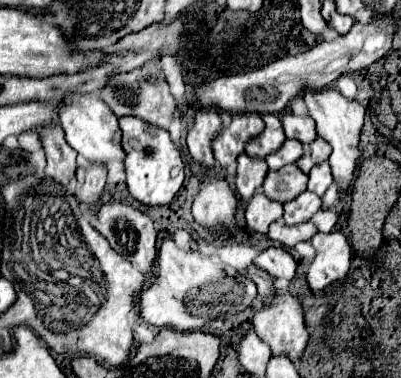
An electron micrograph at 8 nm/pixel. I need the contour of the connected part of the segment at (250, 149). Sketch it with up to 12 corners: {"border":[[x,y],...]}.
{"border":[[263,114],[263,134],[245,146],[251,158],[265,160],[287,140],[277,114]]}

